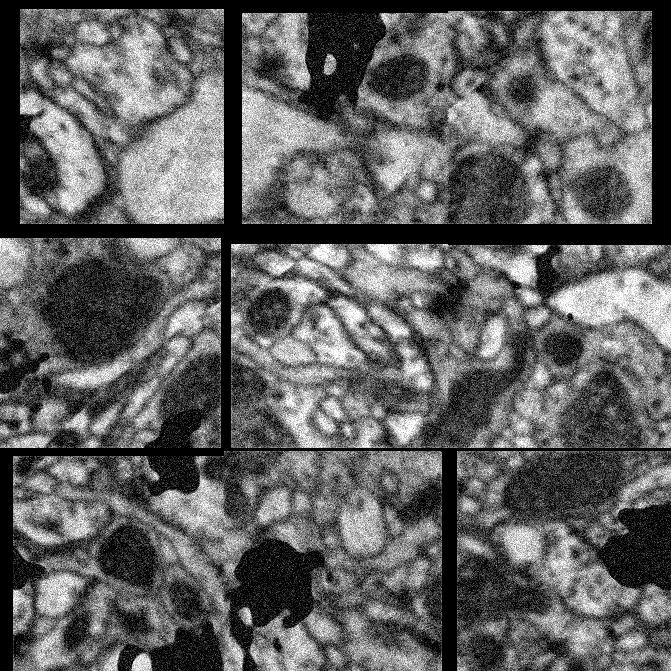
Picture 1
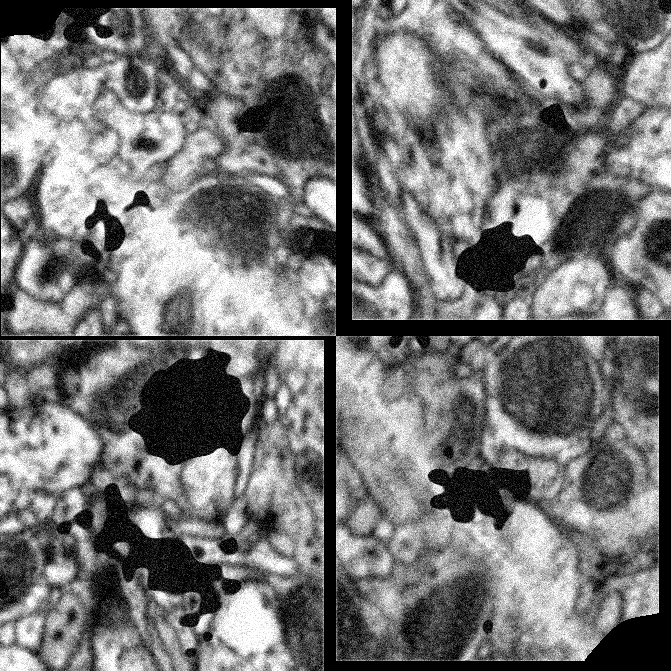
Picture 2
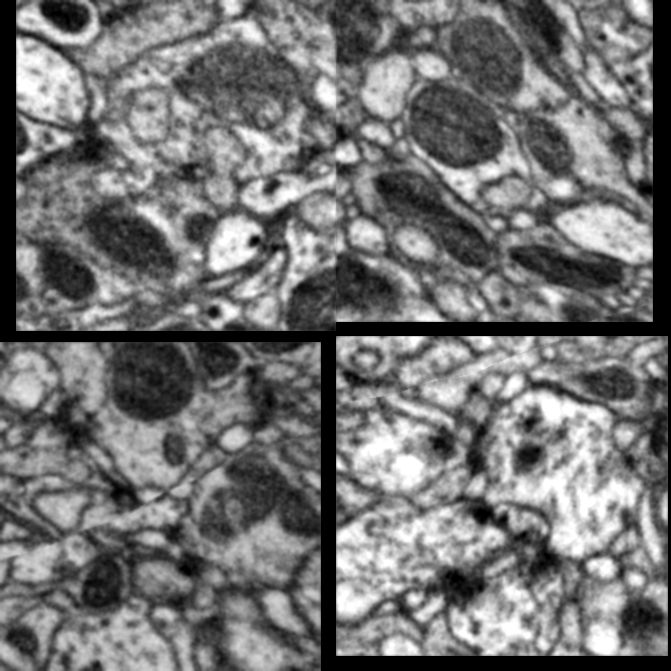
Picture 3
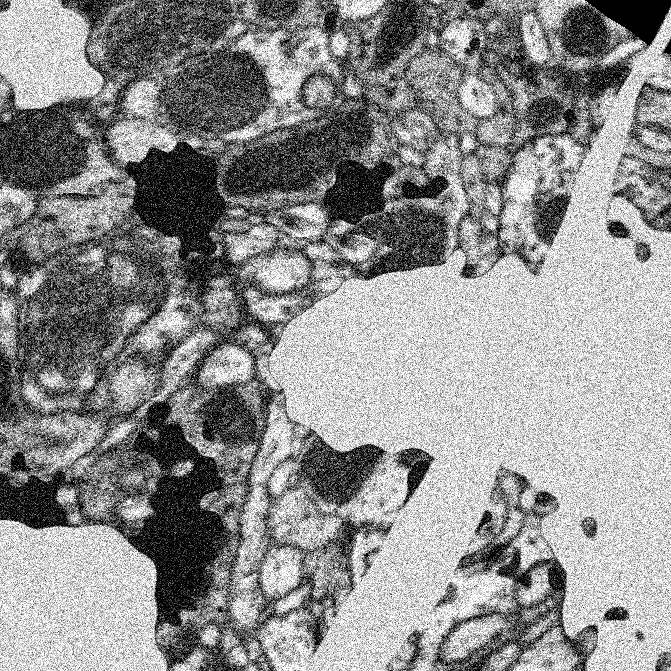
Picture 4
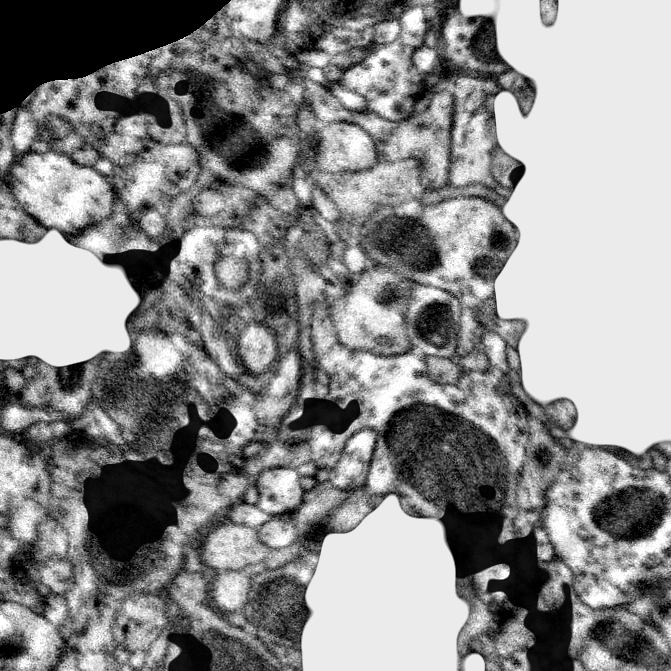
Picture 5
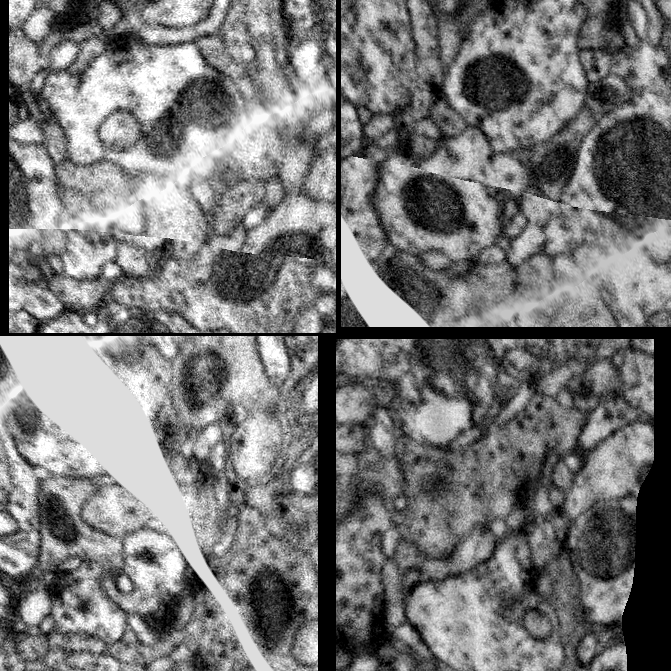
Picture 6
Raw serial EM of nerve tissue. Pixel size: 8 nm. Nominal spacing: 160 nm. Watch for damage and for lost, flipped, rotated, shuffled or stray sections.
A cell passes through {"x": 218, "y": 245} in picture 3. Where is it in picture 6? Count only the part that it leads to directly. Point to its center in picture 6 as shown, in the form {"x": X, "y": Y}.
{"x": 351, "y": 403}

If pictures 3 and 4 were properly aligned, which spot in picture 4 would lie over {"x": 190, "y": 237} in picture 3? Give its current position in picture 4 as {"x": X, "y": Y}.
{"x": 212, "y": 417}

